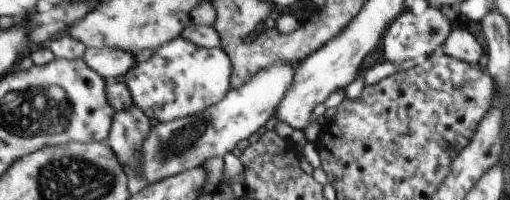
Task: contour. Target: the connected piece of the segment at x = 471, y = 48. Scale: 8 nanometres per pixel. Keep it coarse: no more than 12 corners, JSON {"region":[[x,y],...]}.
{"region":[[452,27],[443,52],[478,65],[480,42],[466,28]]}

